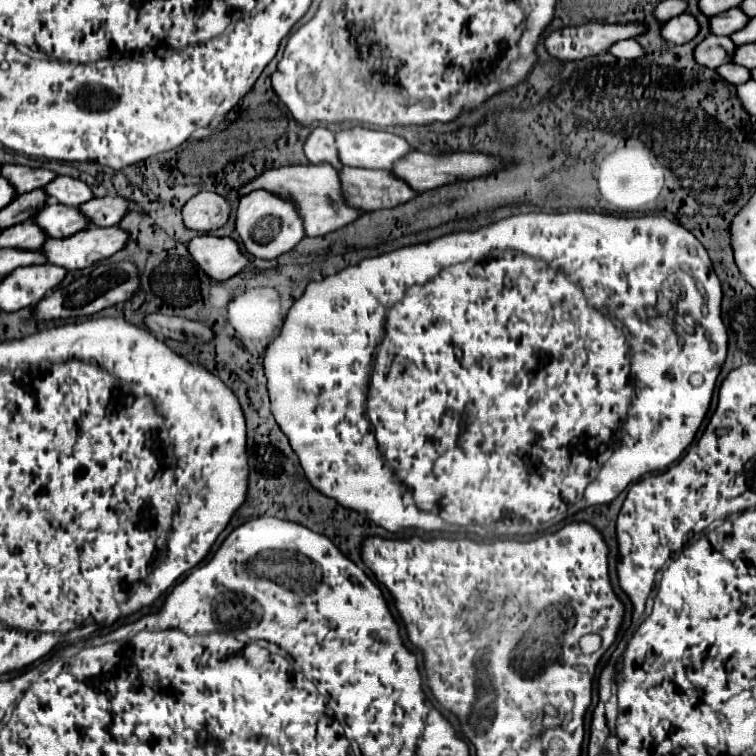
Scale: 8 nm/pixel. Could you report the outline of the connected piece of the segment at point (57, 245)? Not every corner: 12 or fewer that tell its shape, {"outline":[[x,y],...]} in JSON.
{"outline":[[119,226],[47,238],[41,252],[65,270],[87,268],[119,252]]}

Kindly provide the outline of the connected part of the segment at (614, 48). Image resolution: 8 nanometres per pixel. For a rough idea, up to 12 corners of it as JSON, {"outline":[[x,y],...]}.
{"outline":[[619,40],[609,52],[631,60],[645,54],[635,40]]}

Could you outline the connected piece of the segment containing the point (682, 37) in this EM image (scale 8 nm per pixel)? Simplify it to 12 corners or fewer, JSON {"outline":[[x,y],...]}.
{"outline":[[679,14],[661,24],[661,38],[685,44],[697,34],[697,22]]}

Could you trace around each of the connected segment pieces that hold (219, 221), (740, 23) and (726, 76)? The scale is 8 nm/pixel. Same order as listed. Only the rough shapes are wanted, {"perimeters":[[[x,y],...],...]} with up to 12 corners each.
{"perimeters":[[[199,192],[181,208],[197,232],[221,228],[229,204],[217,192]],[[739,8],[709,18],[715,36],[729,36],[749,20]],[[723,64],[717,74],[737,86],[747,82],[749,70],[737,64]]]}

